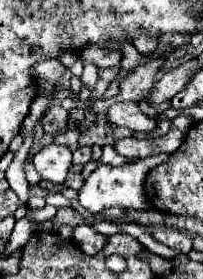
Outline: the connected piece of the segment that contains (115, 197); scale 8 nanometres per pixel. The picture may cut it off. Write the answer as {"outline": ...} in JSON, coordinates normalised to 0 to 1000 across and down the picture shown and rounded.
{"outline":[[[778,552],[778,559],[739,559],[739,566],[709,566],[690,581],[650,581],[650,588],[621,588],[621,595],[522,595],[522,588],[483,588],[483,609],[443,616],[414,645],[414,667],[384,681],[384,724],[483,767],[493,753],[512,746],[542,746],[542,738],[591,738],[591,746],[719,746],[709,724],[719,724],[719,703],[709,703],[709,638],[719,624],[778,595],[828,577],[837,552]]]}

